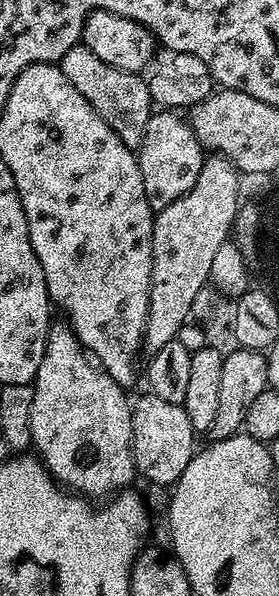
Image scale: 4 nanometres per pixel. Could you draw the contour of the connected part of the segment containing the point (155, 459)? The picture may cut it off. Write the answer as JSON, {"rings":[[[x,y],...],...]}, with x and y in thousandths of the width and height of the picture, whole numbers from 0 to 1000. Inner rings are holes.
{"rings":[[[516,659],[502,671],[484,671],[473,685],[473,765],[487,795],[505,805],[534,804],[573,817],[613,819],[652,794],[667,794],[667,780],[681,780],[695,762],[688,735],[681,700],[667,700],[649,678],[581,673],[581,666],[541,659]]]}

